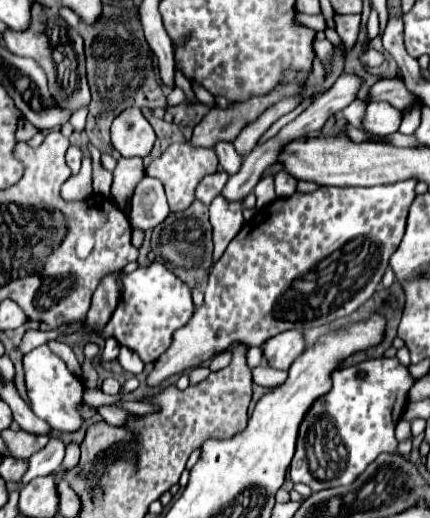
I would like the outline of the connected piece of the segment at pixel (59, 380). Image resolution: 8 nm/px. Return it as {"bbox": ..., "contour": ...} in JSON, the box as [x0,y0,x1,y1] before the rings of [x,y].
{"bbox":[24,345,84,433],"contour":[[[40,345],[24,355],[24,371],[26,371],[26,387],[32,411],[40,419],[48,421],[54,431],[76,433],[84,423],[84,417],[80,415],[84,381],[74,373],[70,373],[66,363],[56,363],[56,355],[50,351],[48,345]]]}

